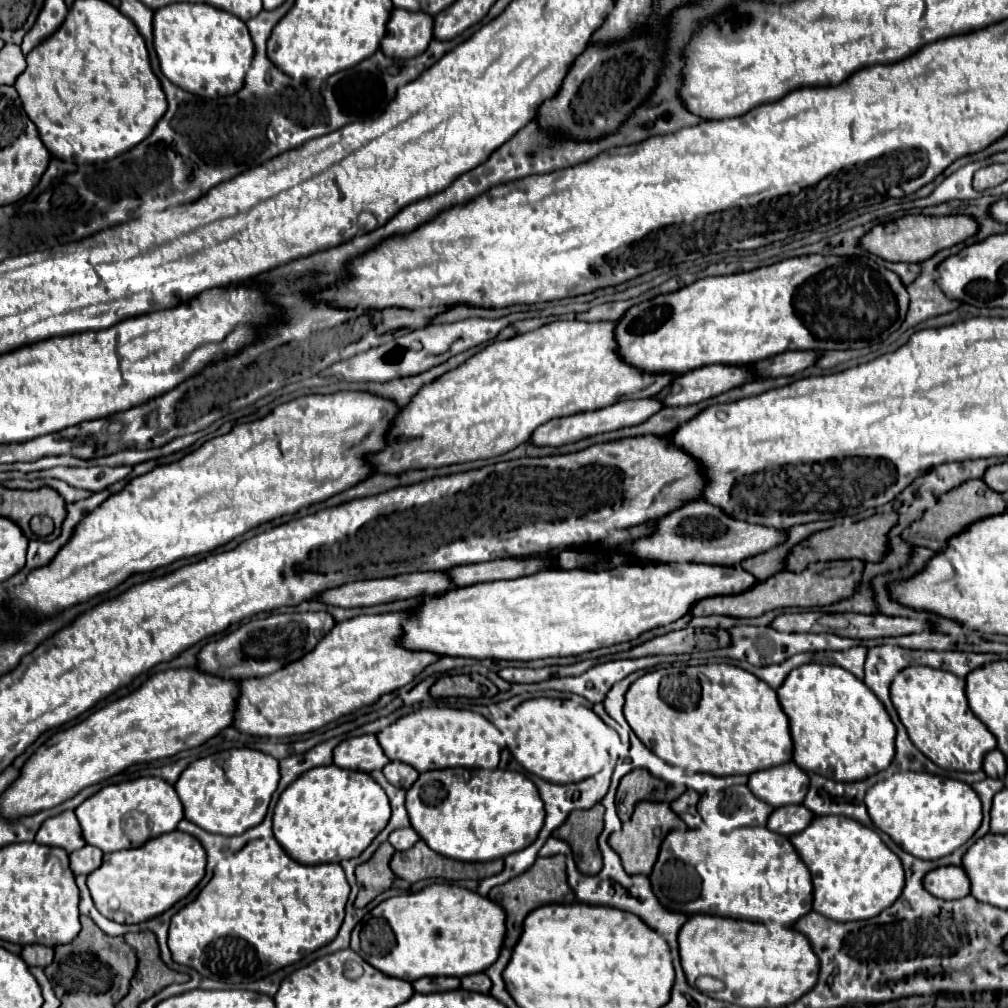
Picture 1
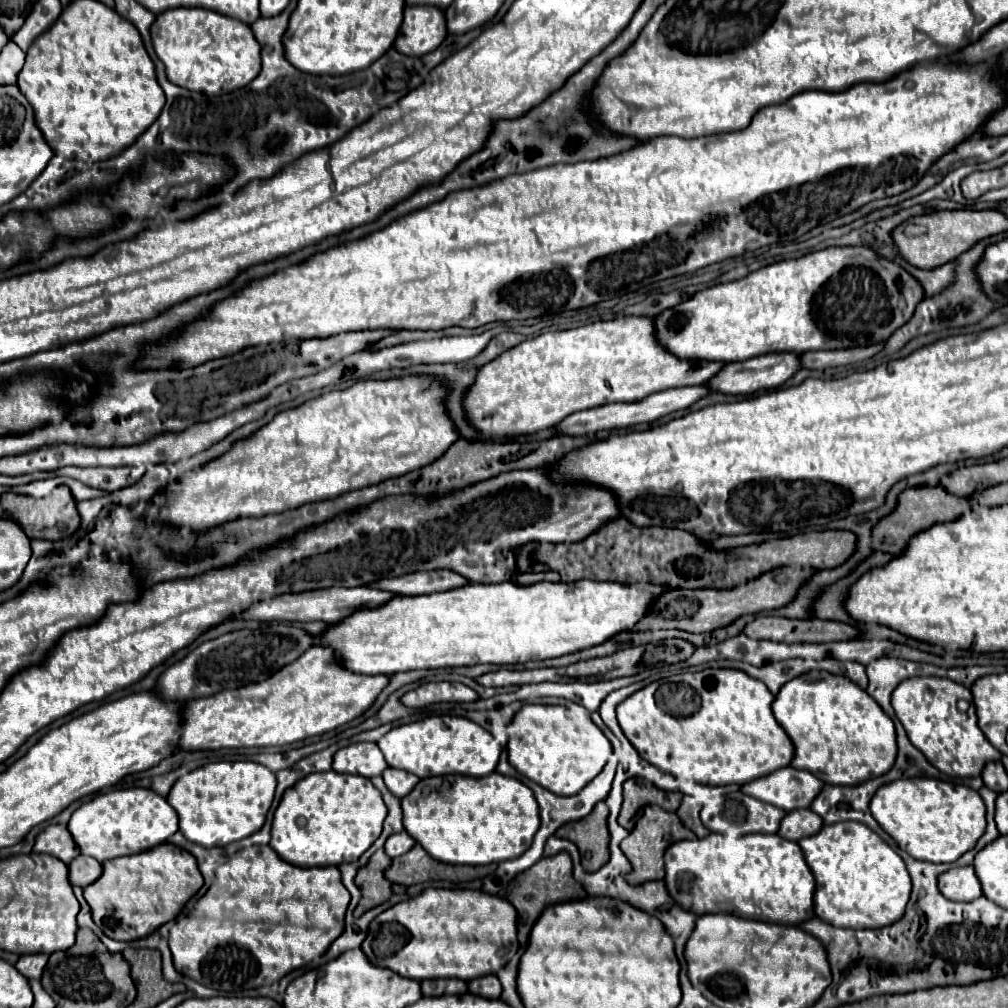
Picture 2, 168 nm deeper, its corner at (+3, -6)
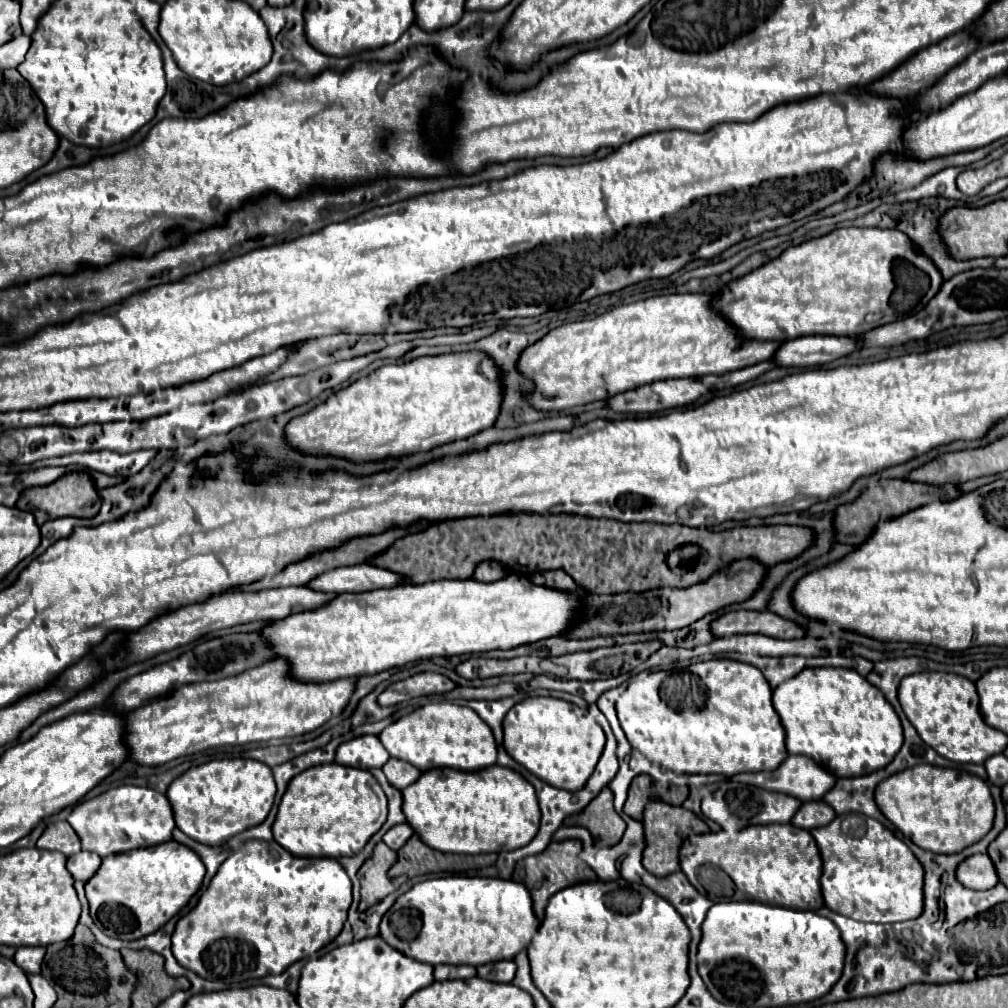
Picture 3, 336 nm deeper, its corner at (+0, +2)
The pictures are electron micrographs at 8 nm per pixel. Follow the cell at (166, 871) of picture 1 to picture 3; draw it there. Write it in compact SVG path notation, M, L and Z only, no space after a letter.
M176 840L150 848L110 854L96 876L86 882L86 898L94 924L118 940L136 940L160 930L198 892L206 868L202 860Z

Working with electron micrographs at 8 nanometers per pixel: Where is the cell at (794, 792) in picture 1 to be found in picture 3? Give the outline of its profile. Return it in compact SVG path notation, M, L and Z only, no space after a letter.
M788 756L776 770L738 774L734 780L792 794L803 802L820 800L836 784L836 776L808 756Z

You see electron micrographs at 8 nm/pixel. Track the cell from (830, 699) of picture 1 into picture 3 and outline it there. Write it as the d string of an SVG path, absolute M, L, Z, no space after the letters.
M806 668L804 672L800 672L800 676L786 680L784 684L780 684L780 688L774 690L772 704L786 730L788 752L810 756L812 760L816 760L816 764L828 768L828 772L836 774L838 778L864 776L888 766L904 742L902 724L892 704L876 686L868 684L864 676L850 668Z

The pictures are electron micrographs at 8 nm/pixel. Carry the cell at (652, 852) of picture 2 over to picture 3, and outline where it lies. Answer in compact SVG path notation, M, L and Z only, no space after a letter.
M660 800L648 802L648 808L644 808L644 832L646 832L646 848L644 848L644 860L642 864L658 878L664 878L668 874L680 872L680 860L678 860L678 852L680 846L684 842L684 834L692 834L690 828L690 820L692 820L692 812L684 810L682 806L672 806Z

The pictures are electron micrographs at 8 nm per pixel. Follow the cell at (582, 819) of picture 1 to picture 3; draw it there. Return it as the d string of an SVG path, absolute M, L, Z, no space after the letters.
M604 788L582 812L568 816L564 824L588 828L596 844L602 844L602 846L616 844L626 830L626 822L616 814L612 806L612 798L614 798L612 790Z

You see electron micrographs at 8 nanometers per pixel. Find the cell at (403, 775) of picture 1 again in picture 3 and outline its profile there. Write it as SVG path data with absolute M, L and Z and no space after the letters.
M390 758L384 766L382 766L382 772L386 774L388 782L398 788L398 790L404 790L406 786L410 786L412 782L418 780L420 776L420 770L414 768L412 764L404 762L404 760L396 760L396 758Z

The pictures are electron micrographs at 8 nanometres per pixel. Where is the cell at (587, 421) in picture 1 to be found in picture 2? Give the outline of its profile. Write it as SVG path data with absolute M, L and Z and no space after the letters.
M687 386L687 388L671 388L671 390L663 390L657 392L653 396L647 396L645 400L639 402L631 402L631 404L607 404L607 406L599 406L593 410L581 410L575 412L571 416L567 416L563 422L559 422L557 434L565 434L565 436L587 436L587 434L595 434L601 430L619 430L619 428L631 428L637 424L649 424L655 422L675 410L685 410L689 408L693 402L697 402L699 398L703 398L705 394L709 394L709 390L705 386Z

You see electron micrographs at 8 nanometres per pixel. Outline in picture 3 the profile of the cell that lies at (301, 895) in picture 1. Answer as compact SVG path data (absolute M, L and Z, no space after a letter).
M248 840L246 844L242 844L242 848L238 852L234 852L220 866L216 872L216 876L212 878L210 886L200 896L196 908L190 914L186 914L184 918L178 920L176 930L172 934L172 954L174 954L174 958L184 968L196 972L198 976L202 976L206 980L220 980L220 982L230 984L230 986L232 984L246 982L246 980L254 980L254 978L264 978L268 974L282 974L290 964L312 956L314 952L318 952L322 946L326 946L330 940L334 940L340 934L340 930L342 930L342 926L346 922L346 914L348 914L350 902L352 902L352 882L350 882L348 874L344 872L344 868L338 864L336 858L298 858L298 856L292 856L288 850L284 850L274 840L270 840L270 842L264 842L264 840Z

